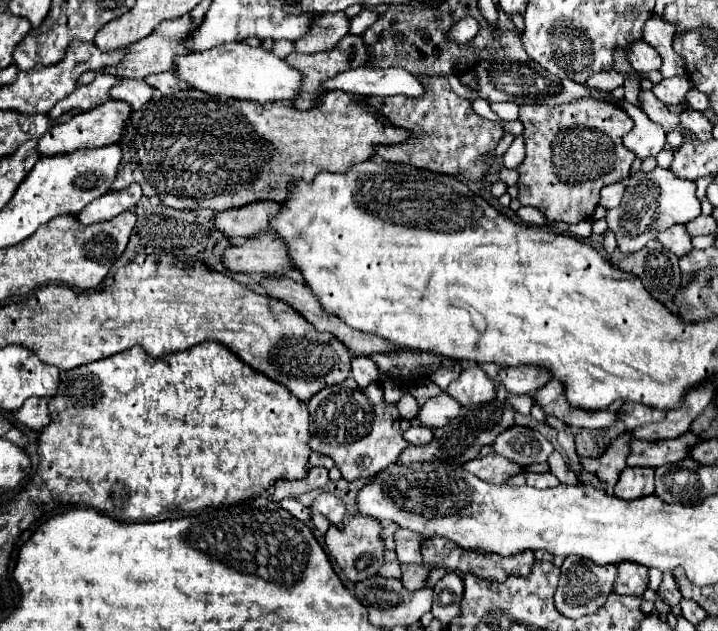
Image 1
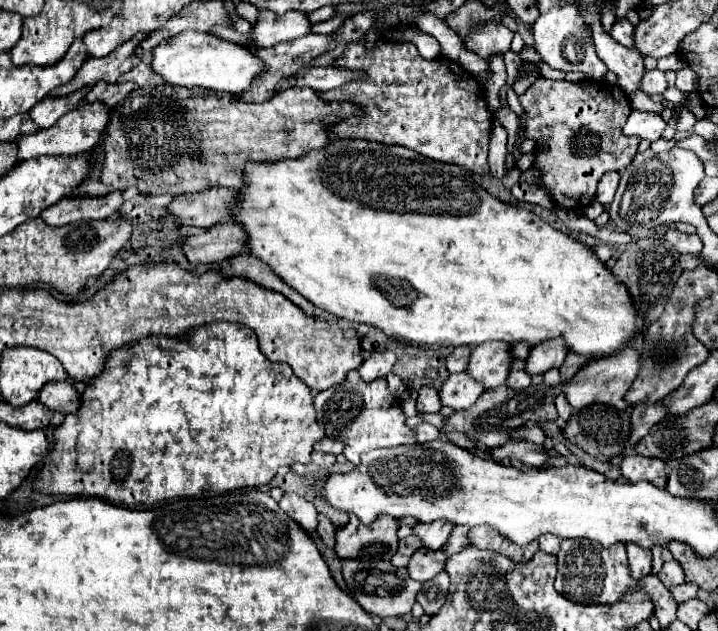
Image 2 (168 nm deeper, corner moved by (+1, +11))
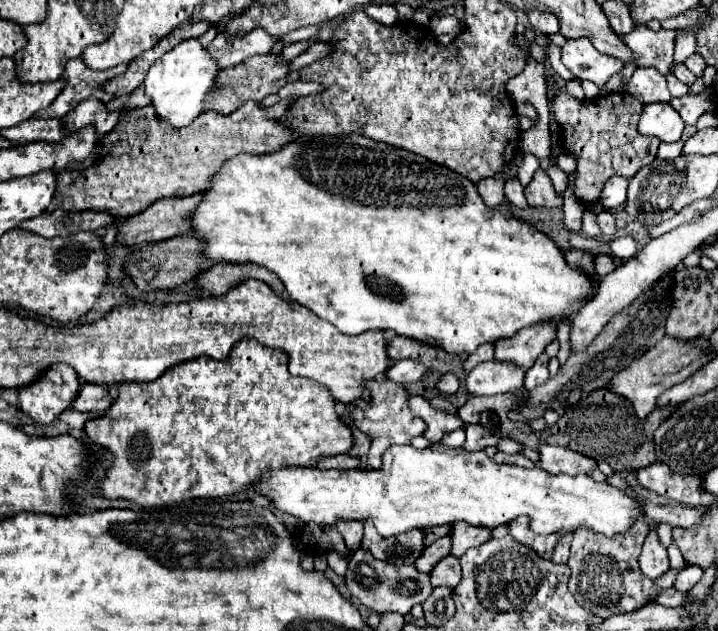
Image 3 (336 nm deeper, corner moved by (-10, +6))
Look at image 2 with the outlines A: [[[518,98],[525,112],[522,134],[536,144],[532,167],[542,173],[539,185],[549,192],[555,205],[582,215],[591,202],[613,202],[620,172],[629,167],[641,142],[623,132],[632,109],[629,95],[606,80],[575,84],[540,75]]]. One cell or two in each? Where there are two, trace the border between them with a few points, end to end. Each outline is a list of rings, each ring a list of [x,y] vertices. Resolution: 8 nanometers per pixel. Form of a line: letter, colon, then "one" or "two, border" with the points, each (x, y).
A: two, border (619, 172), (616, 170), (607, 171), (598, 180), (594, 200)

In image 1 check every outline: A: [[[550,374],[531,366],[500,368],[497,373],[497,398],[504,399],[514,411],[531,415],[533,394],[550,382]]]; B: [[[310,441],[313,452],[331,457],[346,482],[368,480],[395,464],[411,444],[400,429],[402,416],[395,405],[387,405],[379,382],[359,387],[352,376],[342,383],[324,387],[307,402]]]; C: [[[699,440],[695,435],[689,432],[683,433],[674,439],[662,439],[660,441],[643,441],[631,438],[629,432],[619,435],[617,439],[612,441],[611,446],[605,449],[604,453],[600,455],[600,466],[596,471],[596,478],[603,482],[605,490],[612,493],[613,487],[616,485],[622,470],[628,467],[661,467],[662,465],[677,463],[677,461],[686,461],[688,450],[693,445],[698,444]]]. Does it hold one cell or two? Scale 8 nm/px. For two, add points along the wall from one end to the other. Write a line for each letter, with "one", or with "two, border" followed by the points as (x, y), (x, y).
A: two, border (497, 383), (500, 383), (513, 394), (529, 393), (532, 396)
B: one
C: two, border (630, 437), (626, 441), (625, 462), (627, 465)

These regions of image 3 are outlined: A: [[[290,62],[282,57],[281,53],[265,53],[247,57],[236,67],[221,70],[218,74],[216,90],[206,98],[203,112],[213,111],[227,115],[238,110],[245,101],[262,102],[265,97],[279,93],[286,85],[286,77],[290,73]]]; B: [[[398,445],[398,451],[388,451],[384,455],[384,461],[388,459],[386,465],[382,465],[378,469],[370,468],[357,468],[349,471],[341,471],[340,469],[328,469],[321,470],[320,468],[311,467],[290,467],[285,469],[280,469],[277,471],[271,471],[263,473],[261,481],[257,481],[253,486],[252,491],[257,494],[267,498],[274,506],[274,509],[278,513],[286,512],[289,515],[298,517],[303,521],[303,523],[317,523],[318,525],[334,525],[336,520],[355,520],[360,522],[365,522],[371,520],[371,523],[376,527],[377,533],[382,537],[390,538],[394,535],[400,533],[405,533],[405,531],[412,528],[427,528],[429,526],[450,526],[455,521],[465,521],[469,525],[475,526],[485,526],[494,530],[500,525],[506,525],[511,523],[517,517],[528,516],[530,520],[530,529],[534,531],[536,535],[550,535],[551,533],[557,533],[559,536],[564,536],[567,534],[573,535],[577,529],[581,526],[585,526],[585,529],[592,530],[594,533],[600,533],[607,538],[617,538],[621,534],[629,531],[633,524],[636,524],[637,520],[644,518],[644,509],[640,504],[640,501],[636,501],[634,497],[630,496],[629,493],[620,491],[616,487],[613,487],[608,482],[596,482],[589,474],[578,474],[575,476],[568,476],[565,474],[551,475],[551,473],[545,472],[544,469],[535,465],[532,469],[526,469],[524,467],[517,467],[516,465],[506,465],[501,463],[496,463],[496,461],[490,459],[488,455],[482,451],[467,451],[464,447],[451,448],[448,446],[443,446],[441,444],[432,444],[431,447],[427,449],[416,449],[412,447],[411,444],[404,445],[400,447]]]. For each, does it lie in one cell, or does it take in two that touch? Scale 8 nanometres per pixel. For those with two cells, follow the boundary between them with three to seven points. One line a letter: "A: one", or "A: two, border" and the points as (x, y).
A: one
B: one

